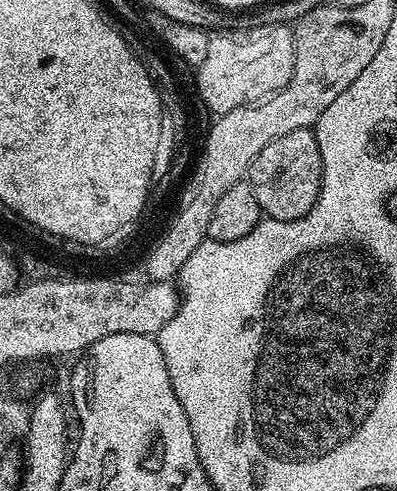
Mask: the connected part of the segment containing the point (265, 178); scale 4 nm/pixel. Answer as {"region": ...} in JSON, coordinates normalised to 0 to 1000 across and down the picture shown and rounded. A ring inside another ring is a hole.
{"region":[[[756,263],[730,267],[723,275],[703,275],[703,283],[683,283],[683,291],[673,291],[673,299],[662,299],[652,316],[642,316],[622,354],[622,367],[632,389],[642,389],[642,405],[652,405],[652,422],[668,442],[730,450],[773,438],[773,430],[793,422],[809,387],[809,318],[796,269],[788,263]]]}

